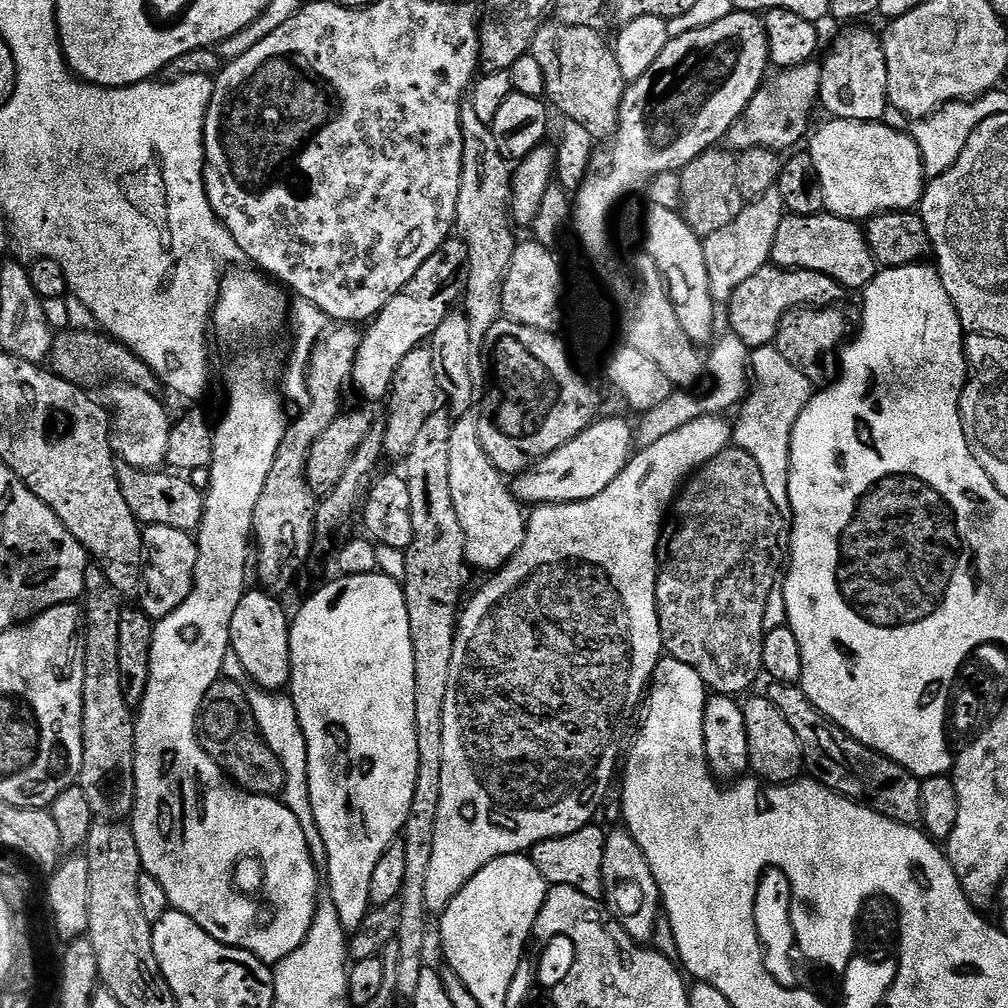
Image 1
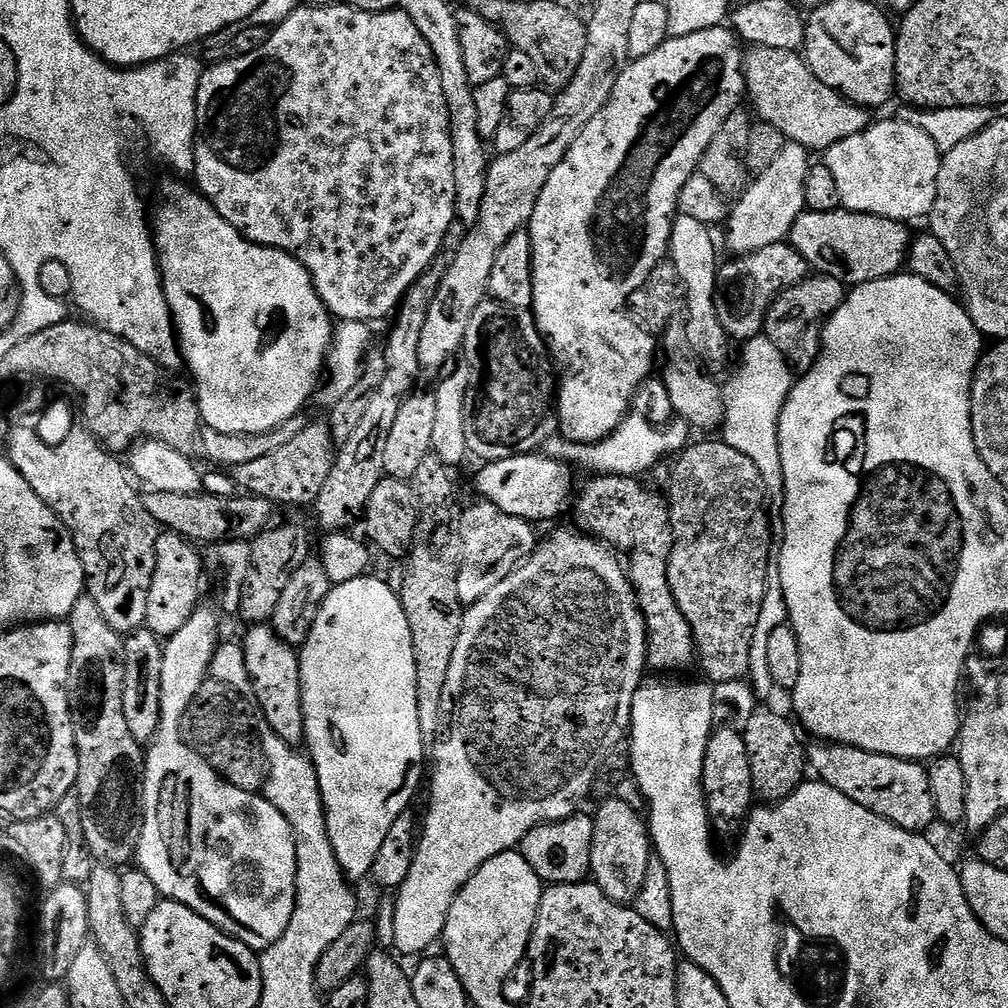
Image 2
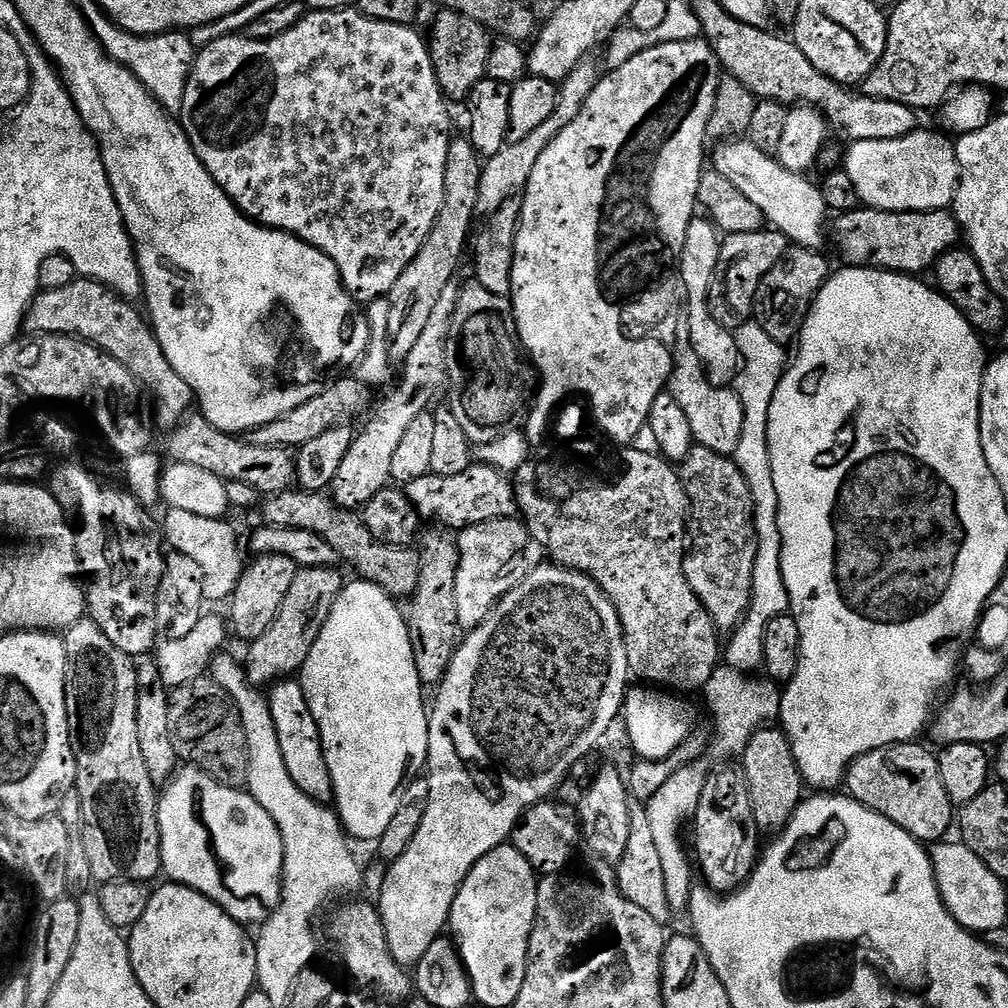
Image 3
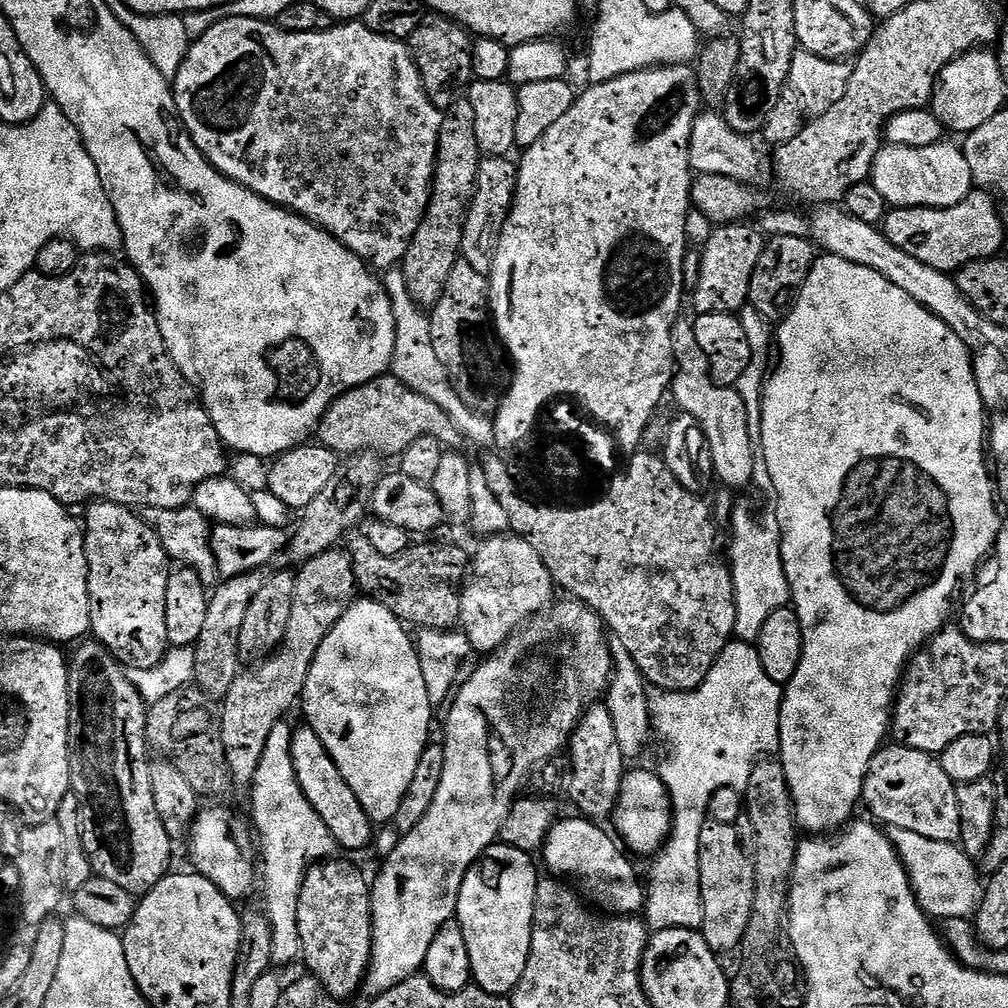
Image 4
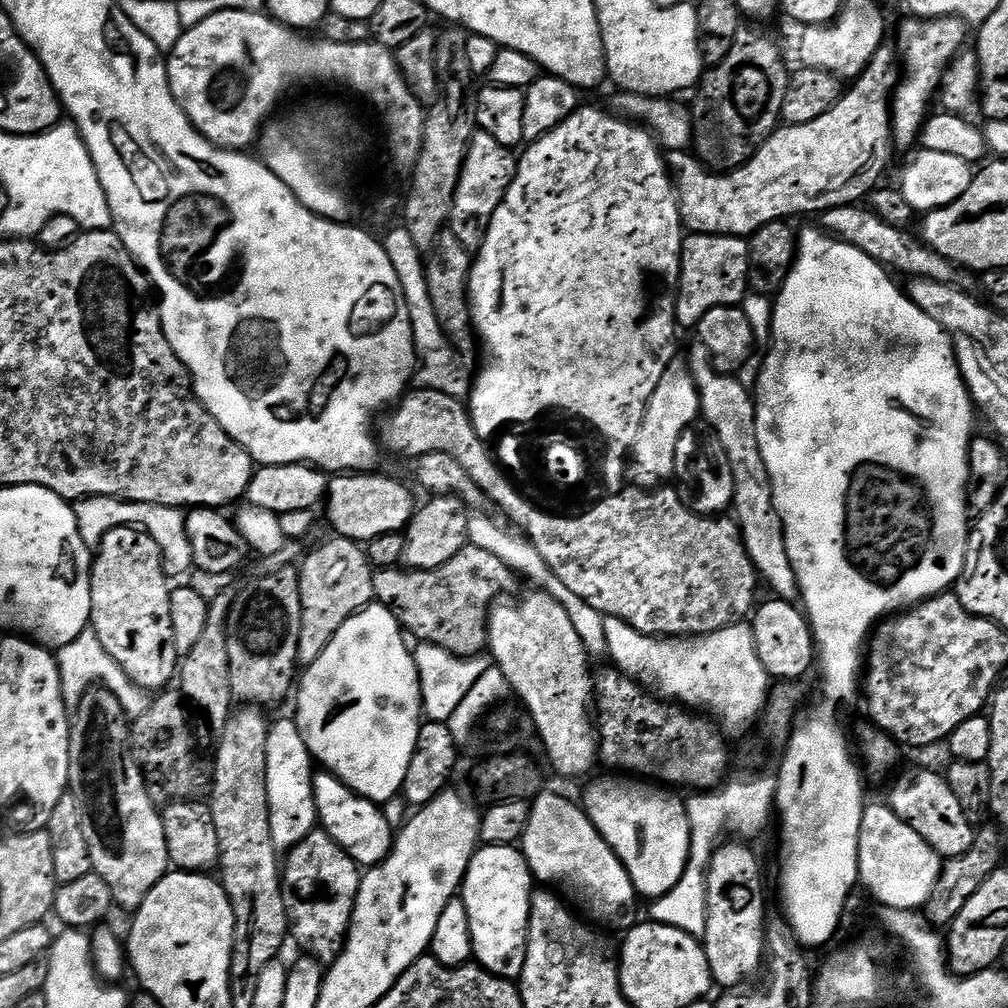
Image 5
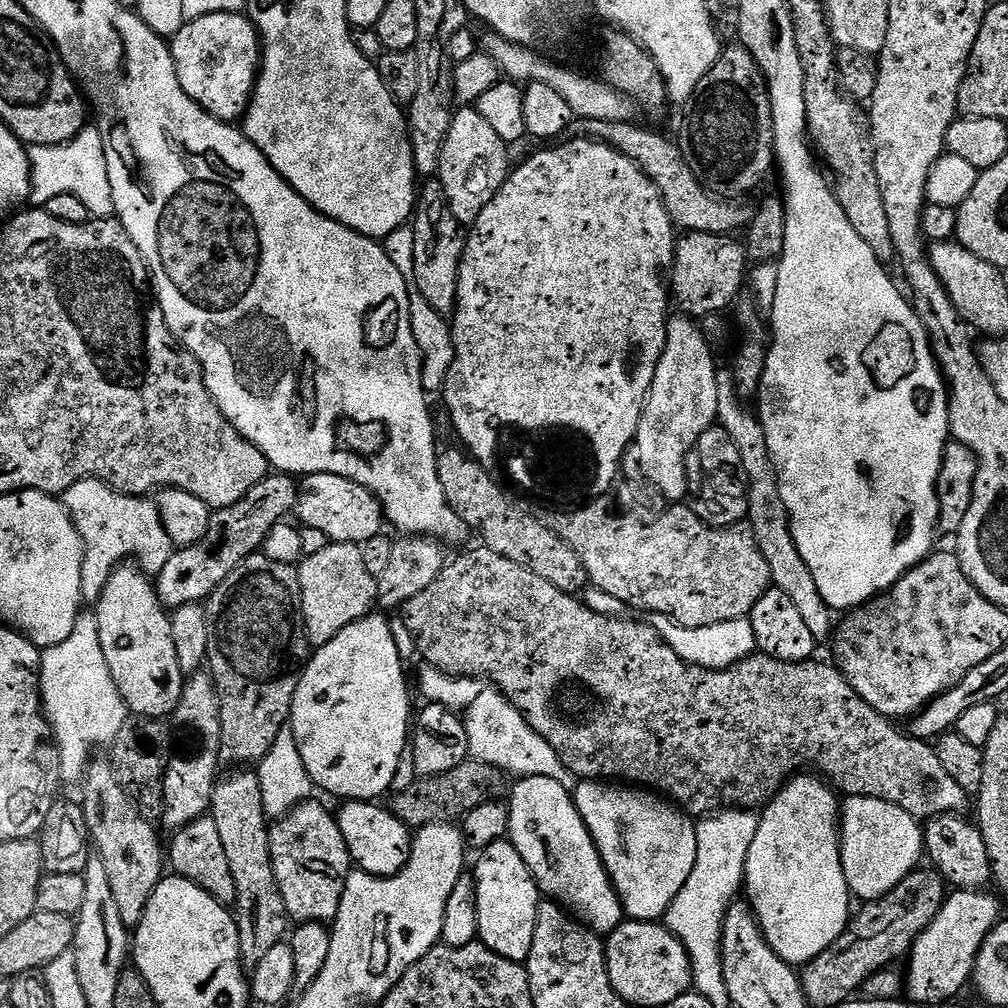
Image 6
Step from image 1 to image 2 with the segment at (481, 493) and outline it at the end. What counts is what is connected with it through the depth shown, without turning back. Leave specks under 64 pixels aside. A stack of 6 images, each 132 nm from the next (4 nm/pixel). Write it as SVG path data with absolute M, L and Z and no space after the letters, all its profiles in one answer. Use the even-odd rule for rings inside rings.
M480 500L475 502L468 509L459 513L460 521L460 537L464 545L462 546L462 562L458 570L458 598L466 606L478 602L478 598L483 598L490 590L494 590L494 586L498 586L498 582L502 582L502 578L506 578L521 564L525 563L531 557L532 551L536 549L538 543L538 535L529 521L522 518L514 518L514 514L506 514L502 510L498 510L498 506L494 506L489 500Z

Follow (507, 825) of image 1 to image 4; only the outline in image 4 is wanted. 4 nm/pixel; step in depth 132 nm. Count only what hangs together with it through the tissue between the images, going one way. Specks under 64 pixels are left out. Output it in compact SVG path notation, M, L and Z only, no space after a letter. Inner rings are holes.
M557 599L551 606L537 611L496 652L481 659L484 661L451 697L452 709L448 712L442 737L446 766L442 766L438 794L426 818L422 818L414 830L401 835L397 849L380 864L380 873L370 884L372 961L368 963L368 971L362 981L362 988L369 992L369 997L382 995L423 969L434 934L442 930L447 920L455 917L458 894L468 867L491 844L497 843L502 822L510 806L521 795L520 787L523 784L525 787L537 767L555 757L559 748L560 751L567 749L582 714L580 702L588 706L605 695L612 679L613 662L604 622L593 608L586 607L580 600L563 599Z

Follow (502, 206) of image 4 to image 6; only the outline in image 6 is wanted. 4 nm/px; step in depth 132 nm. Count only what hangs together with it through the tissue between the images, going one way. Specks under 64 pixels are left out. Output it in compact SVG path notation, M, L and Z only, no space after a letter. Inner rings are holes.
M461 107L453 115L450 134L446 134L446 142L442 146L438 179L444 187L452 213L456 215L457 224L475 224L478 214L482 214L494 194L498 194L498 190L510 175L508 152L509 145L502 138L498 138L498 134L494 134L494 129L486 123L482 114L476 112L475 107Z

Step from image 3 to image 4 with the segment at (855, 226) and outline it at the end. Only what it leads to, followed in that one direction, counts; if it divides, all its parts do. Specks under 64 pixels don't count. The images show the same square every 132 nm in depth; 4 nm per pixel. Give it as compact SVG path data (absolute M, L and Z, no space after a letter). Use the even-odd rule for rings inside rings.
M973 190L953 208L893 207L884 217L882 231L894 246L898 246L898 250L906 250L910 258L918 258L918 262L926 262L926 266L934 266L934 270L955 274L972 260L991 260L999 253L996 251L1004 244L1004 220L1000 211L1001 205L991 191Z

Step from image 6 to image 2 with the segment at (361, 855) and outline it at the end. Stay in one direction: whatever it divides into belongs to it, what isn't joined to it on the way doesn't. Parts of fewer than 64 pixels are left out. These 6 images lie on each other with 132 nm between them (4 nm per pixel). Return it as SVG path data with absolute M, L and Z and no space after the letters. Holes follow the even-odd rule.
M271 623L253 624L242 637L246 654L246 674L251 699L260 707L263 723L278 734L287 744L300 746L305 743L304 711L302 710L302 686L300 685L300 658L297 649L278 638Z

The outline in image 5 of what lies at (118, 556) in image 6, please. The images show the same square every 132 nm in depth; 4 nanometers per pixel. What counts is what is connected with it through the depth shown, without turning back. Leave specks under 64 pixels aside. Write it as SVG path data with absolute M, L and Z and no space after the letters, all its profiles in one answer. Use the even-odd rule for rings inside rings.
M87 496L85 500L75 501L76 521L78 530L82 534L82 542L90 549L99 549L102 538L110 530L115 528L139 528L141 532L148 532L154 542L158 542L160 553L164 559L164 572L169 578L184 576L194 568L194 550L190 550L190 534L186 534L185 513L179 508L167 508L157 504L135 504L129 500L115 500L109 496Z

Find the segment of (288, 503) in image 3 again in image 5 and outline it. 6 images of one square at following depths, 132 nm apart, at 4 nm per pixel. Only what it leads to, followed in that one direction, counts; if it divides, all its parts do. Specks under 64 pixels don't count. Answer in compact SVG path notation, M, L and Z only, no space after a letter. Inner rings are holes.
M465 546L446 562L446 566L438 566L434 570L411 571L403 566L379 569L374 575L374 600L384 608L391 608L400 623L401 629L409 637L433 644L452 655L460 657L479 656L488 647L488 614L493 604L501 599L500 592L508 592L518 583L516 573L511 572L494 554L486 550L478 550Z

